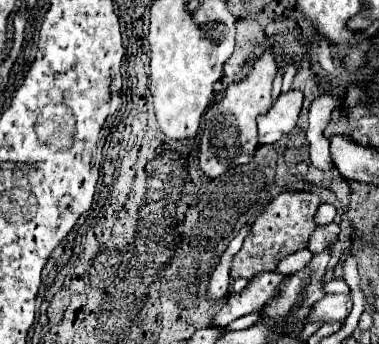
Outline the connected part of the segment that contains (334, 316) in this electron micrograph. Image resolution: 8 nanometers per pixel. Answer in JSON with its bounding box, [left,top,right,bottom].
[302,295,352,325]

